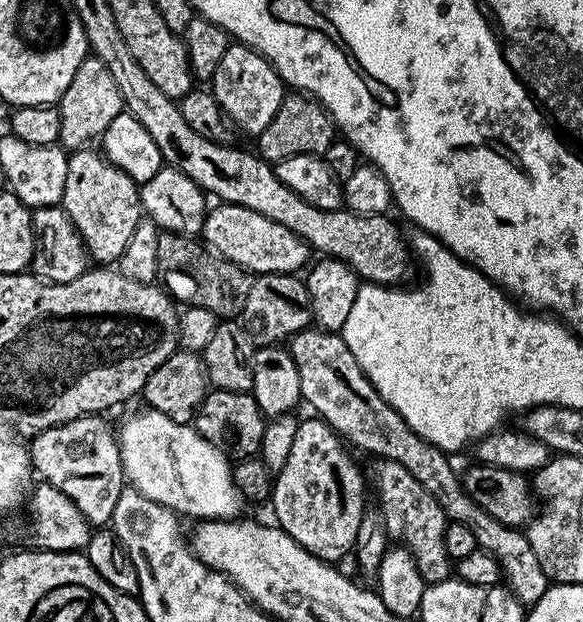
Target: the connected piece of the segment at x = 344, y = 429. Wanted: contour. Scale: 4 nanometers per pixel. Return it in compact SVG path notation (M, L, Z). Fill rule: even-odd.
M309 326L292 337L290 351L298 366L300 399L305 405L308 403L316 411L313 413L319 419L326 421L345 441L350 444L352 442L364 452L369 452L372 458L393 460L406 466L406 470L410 470L410 474L414 474L414 478L418 478L418 482L422 482L424 489L440 503L445 516L451 523L468 524L470 530L474 530L477 549L481 552L489 552L496 559L503 583L520 599L521 604L531 606L542 598L542 594L546 594L546 590L550 587L550 581L546 570L542 570L542 562L538 562L538 554L534 554L534 546L530 546L527 535L520 528L512 528L509 524L498 522L498 518L492 518L482 506L478 506L478 502L474 502L472 495L465 490L458 472L452 469L452 464L448 461L451 460L449 453L426 442L418 434L414 434L414 430L410 430L410 426L406 426L402 414L398 414L398 410L394 410L394 406L387 404L382 398L382 394L378 394L378 390L370 382L370 378L366 378L366 374L358 366L358 358L354 358L354 354L350 354L350 346L346 346L343 335Z

